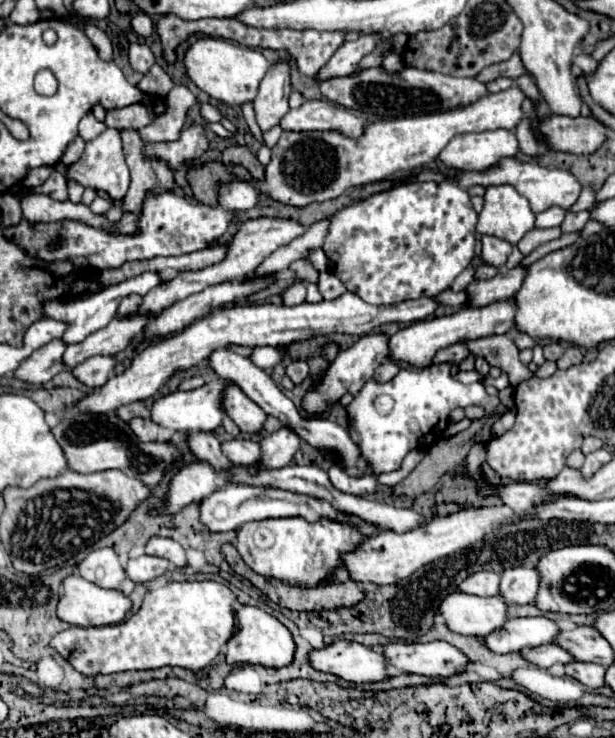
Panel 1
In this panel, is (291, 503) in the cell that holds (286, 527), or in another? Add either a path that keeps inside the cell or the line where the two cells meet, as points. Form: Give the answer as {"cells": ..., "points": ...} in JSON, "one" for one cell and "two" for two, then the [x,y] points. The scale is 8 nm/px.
{"cells":"two","points":[[247,523],[269,518],[290,518],[291,516],[300,516],[310,523],[316,523],[320,519],[329,519]]}

